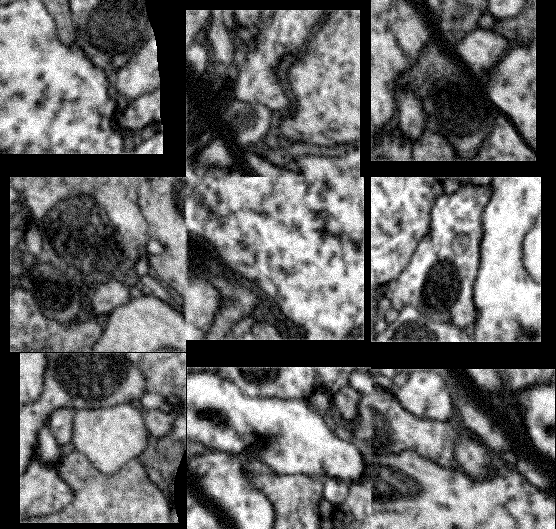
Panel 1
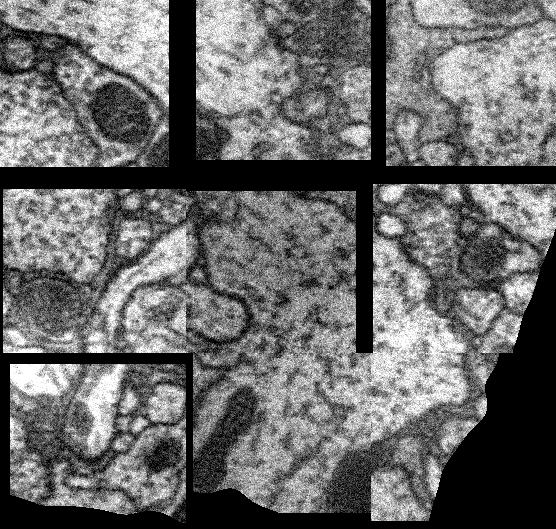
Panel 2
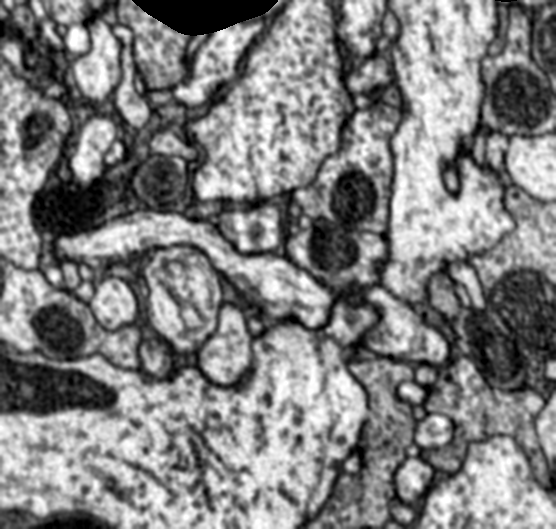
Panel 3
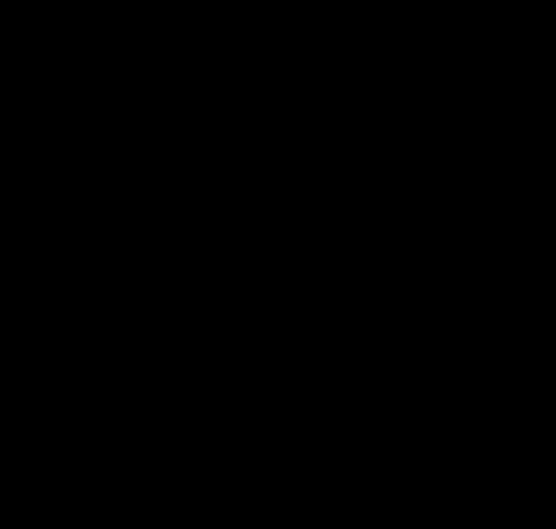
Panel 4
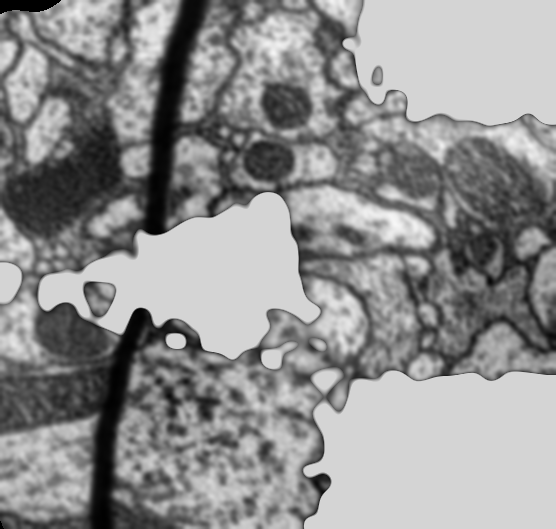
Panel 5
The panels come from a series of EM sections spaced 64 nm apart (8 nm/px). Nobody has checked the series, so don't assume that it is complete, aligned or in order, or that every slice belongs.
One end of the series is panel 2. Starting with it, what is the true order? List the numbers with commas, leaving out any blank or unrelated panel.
2, 3, 1, 5

